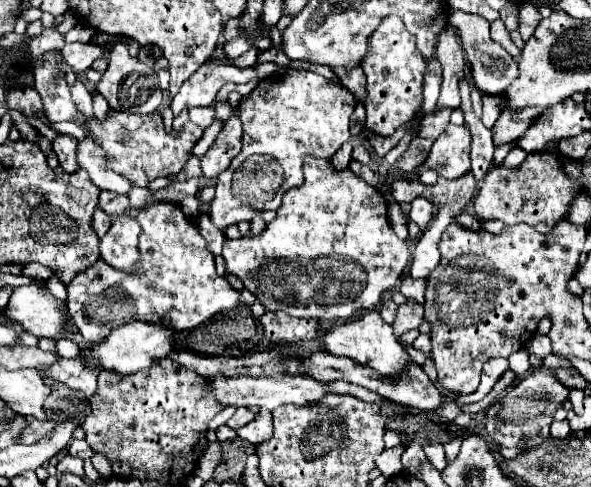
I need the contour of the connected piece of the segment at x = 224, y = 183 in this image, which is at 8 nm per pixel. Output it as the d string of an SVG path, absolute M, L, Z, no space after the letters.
M238 165L228 167L216 179L216 197L210 203L208 217L220 231L226 231L226 227L230 227L230 225L250 221L256 215L256 211L250 211L250 207L242 207L242 203L238 203L238 199L234 199L234 195L230 193L232 175L234 175L236 167Z

